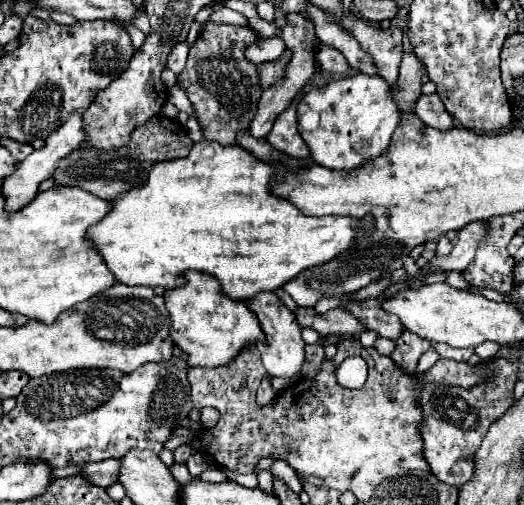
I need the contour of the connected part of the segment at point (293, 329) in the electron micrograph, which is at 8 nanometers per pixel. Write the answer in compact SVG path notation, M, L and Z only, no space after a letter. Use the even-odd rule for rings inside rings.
M257 292L253 300L245 300L249 310L259 318L261 330L265 334L265 344L257 344L261 352L263 366L269 376L281 376L281 378L295 378L301 372L303 360L305 360L305 342L301 338L301 326L297 324L295 314L277 298L275 292Z

